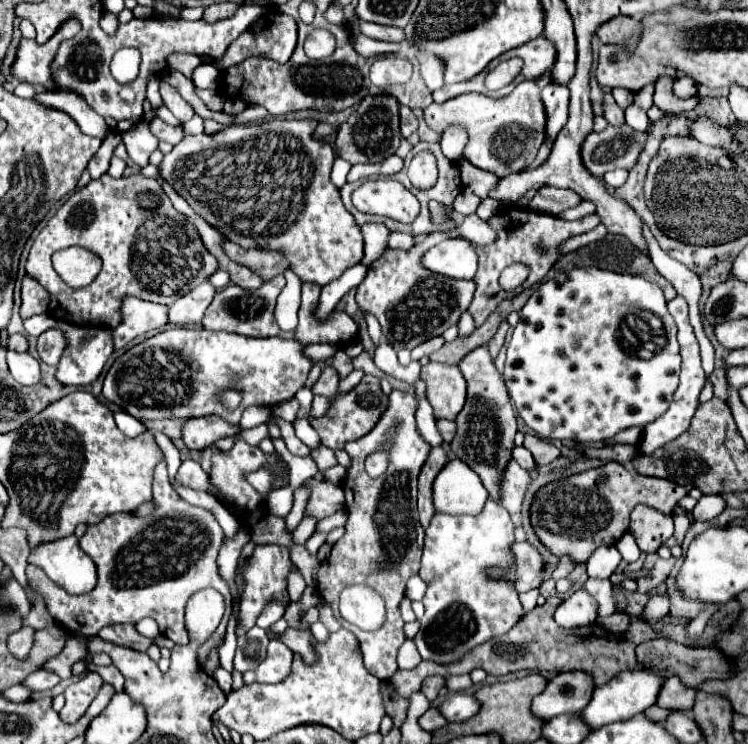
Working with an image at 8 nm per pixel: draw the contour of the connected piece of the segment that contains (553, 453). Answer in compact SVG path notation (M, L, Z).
M524 435L524 447L530 449L530 453L536 457L538 465L548 465L552 463L556 457L560 457L560 451L554 443L550 443L548 439L542 439L538 435Z

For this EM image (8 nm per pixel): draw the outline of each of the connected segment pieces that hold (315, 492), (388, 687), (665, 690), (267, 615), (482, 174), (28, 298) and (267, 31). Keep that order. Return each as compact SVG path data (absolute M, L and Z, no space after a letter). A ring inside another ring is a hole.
M308 479L302 483L304 489L310 491L308 503L306 503L306 517L316 517L316 519L324 519L332 513L336 513L338 509L344 507L344 491L338 485L332 485L330 481L324 479Z
M380 681L380 693L384 699L386 715L394 721L394 727L400 727L408 715L408 705L410 705L408 699L404 699L402 695L396 693L392 681Z
M668 677L668 679L664 679L656 705L664 707L664 709L678 709L678 711L690 713L694 707L694 699L696 699L696 691L692 687L682 685L680 679L676 679L676 677Z
M272 603L272 605L270 605L268 609L264 609L264 613L258 617L256 625L262 627L262 629L270 629L270 625L274 625L274 623L284 615L284 609L286 609L286 607Z
M460 159L456 161L458 169L460 169L460 177L462 177L462 185L466 189L470 189L474 195L478 195L480 199L486 199L490 195L490 191L498 185L498 177L494 173L482 171L474 165L470 165L468 161Z
M24 277L22 281L22 305L20 305L20 317L28 319L32 315L38 313L46 313L48 309L48 291L42 289L42 285L38 281L34 281L32 277Z
M268 11L264 17L260 17L260 21L256 25L252 25L248 31L244 31L236 41L232 41L226 49L226 53L220 59L214 59L214 67L218 71L228 69L230 65L238 63L240 59L246 59L250 55L264 55L270 57L278 63L286 63L290 59L290 55L294 53L296 47L296 39L298 39L298 27L296 21L280 11Z

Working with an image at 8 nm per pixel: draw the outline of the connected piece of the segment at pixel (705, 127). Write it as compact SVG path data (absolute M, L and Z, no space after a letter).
M698 119L690 125L692 137L702 141L704 145L724 145L730 149L730 133L724 125L718 125L708 119Z

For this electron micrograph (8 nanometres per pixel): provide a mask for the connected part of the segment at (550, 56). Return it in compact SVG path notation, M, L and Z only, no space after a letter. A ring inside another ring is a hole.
M540 35L540 37L536 37L536 39L528 41L528 43L516 47L516 49L510 49L508 53L496 57L488 65L488 69L494 67L494 65L498 65L500 61L506 61L506 59L512 59L512 57L520 57L524 61L524 67L518 73L518 77L514 79L514 83L520 83L520 81L538 79L540 75L544 75L550 69L550 65L554 64L555 56L556 49L553 43L550 43L546 37Z

